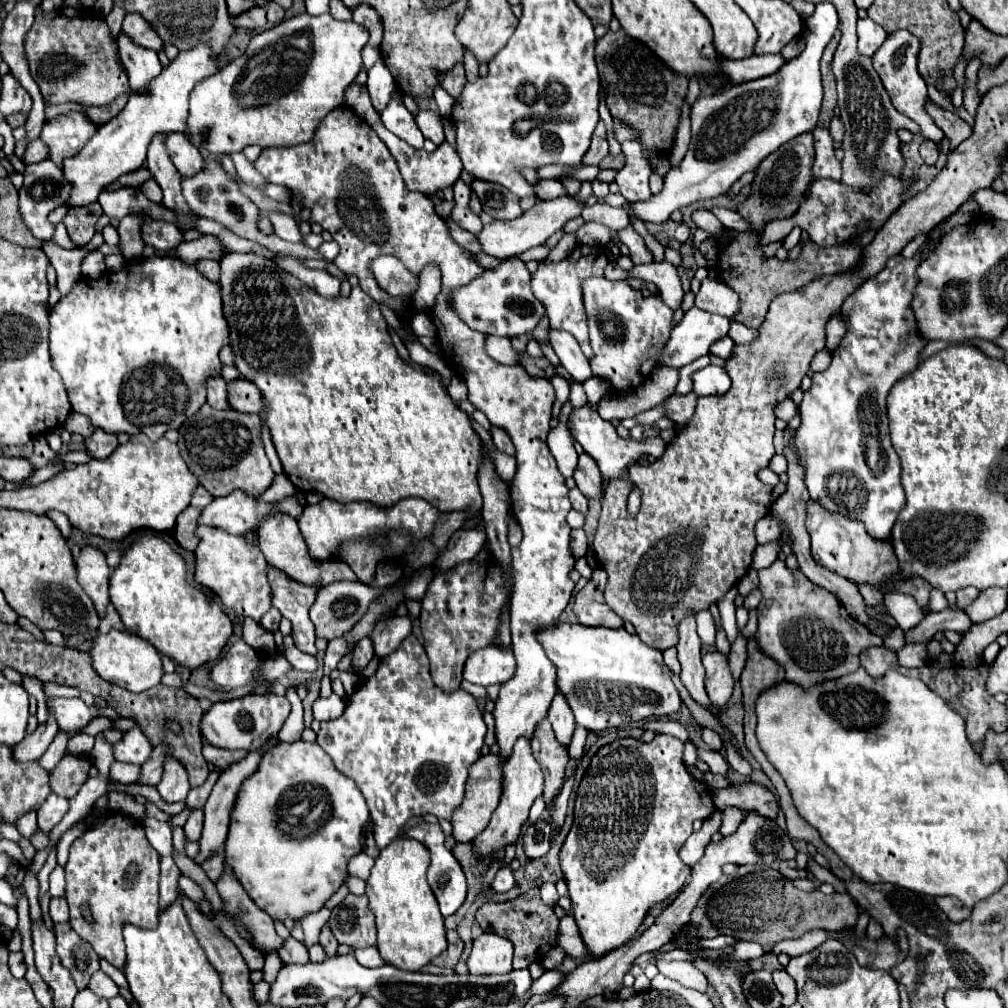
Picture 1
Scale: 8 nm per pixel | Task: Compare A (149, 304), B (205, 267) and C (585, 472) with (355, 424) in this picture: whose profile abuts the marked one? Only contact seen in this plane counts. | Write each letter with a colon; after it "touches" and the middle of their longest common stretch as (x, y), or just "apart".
A: touches (223, 313)
B: touches (219, 271)
C: apart

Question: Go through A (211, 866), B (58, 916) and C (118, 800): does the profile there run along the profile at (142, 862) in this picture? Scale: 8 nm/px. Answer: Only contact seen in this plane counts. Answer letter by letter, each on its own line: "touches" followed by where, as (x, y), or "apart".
A: apart
B: touches (68, 908)
C: touches (127, 817)

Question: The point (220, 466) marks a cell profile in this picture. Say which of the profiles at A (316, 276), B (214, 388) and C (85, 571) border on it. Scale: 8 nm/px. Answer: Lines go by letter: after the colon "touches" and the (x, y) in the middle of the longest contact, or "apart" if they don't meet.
A: apart
B: touches (215, 408)
C: apart

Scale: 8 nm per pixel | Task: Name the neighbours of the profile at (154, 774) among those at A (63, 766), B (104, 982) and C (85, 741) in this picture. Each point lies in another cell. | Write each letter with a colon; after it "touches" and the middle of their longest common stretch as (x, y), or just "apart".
A: apart
B: apart
C: apart

